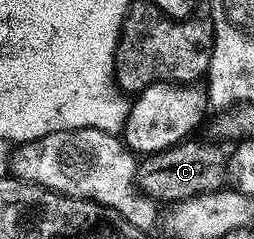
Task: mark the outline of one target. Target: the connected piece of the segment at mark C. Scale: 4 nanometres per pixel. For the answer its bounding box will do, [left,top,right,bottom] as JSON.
[135,139,229,203]

